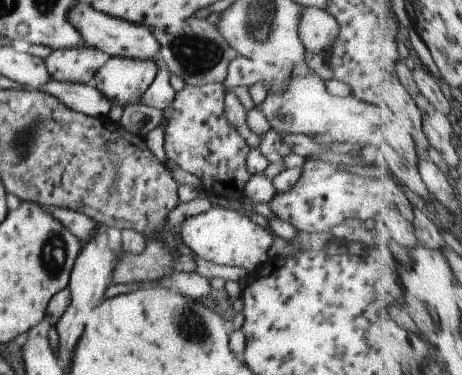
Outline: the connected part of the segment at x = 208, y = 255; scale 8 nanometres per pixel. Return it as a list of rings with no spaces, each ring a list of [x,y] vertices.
[[[210,207],[206,212],[184,220],[180,228],[182,242],[199,260],[217,265],[244,268],[252,273],[268,260],[268,250],[274,243],[273,232],[261,219],[224,207]]]

